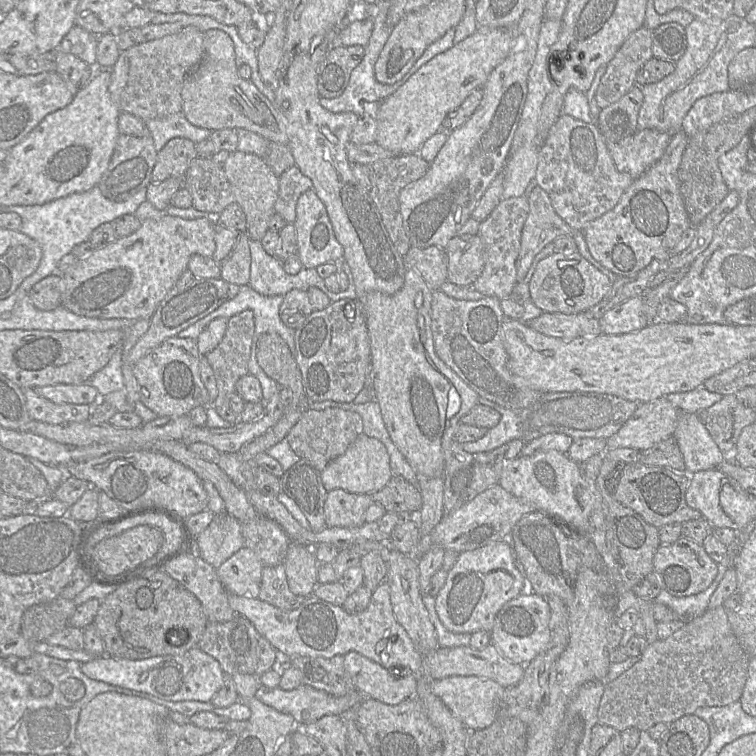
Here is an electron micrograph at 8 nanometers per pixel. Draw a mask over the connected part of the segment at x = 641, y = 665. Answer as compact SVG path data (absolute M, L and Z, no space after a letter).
M720 605L707 609L703 615L686 620L679 630L665 640L657 639L648 644L639 661L611 682L605 682L599 709L598 722L618 732L628 728L648 731L653 725L671 722L687 714L694 714L700 707L726 706L739 701L743 693L750 658L733 633L726 609Z

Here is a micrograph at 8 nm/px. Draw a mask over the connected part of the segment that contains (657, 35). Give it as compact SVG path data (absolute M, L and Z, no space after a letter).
M667 22L653 31L652 53L655 58L676 62L687 48L685 27Z

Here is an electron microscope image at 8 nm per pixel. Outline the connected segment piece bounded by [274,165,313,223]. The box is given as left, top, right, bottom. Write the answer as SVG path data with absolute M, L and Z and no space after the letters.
M296 165L290 167L279 177L279 192L274 204L275 212L287 223L294 223L297 200L311 188L313 188L312 181L303 175Z

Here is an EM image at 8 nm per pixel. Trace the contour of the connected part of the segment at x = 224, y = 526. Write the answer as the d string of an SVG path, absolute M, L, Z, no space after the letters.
M228 513L215 516L210 525L196 536L195 552L218 569L233 554L245 547L241 523Z

